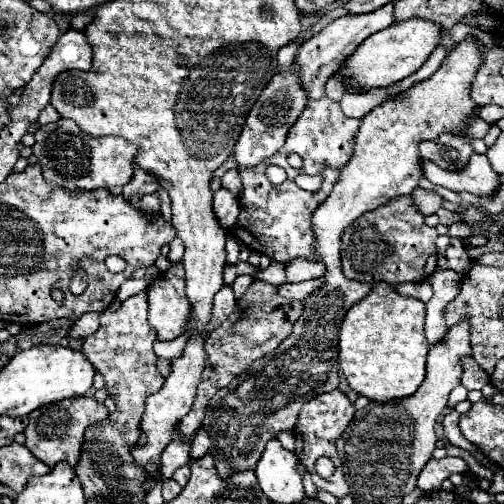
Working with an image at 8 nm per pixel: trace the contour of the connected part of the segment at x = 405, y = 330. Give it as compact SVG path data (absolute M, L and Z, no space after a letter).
M376 282L372 292L348 310L340 326L338 364L354 392L374 402L388 402L412 396L418 390L428 354L424 316L424 302L396 294L386 282Z

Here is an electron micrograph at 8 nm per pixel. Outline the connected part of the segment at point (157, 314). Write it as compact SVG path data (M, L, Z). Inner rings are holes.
M180 264L162 272L146 290L148 320L158 330L158 340L174 340L186 332L192 304L184 292L184 268Z

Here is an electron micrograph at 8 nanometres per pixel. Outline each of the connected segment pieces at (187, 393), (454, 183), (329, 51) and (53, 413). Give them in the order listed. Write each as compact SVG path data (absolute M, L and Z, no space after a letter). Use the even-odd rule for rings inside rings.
M196 334L188 340L188 344L184 348L184 354L180 358L172 360L172 372L166 380L168 384L164 384L158 394L152 394L152 398L146 400L146 412L142 416L142 422L140 422L140 430L148 436L148 444L132 448L132 456L140 466L146 466L148 462L158 464L158 456L172 442L170 430L174 430L174 424L178 422L178 418L186 416L186 412L190 412L190 408L194 404L194 396L196 396L196 388L200 384L200 374L202 374L202 368L204 368L204 360L206 360L204 334Z
M474 154L470 158L470 164L462 172L442 172L436 164L430 164L428 160L422 162L424 176L436 184L444 186L452 192L470 192L476 196L492 196L498 192L502 184L502 176L496 174L488 162L486 156Z
M386 4L374 12L368 14L350 14L344 18L338 18L334 22L330 22L322 32L314 34L312 38L308 38L306 42L300 44L298 54L296 54L296 64L300 66L300 82L308 92L308 98L322 98L324 96L324 84L330 78L330 74L334 74L340 64L374 32L380 32L384 28L388 28L394 22L394 4Z
M78 396L78 398L46 404L28 416L30 422L24 430L26 448L48 466L56 466L58 462L68 462L70 466L76 466L78 456L80 456L84 430L90 424L104 420L106 416L108 416L108 408L90 396Z

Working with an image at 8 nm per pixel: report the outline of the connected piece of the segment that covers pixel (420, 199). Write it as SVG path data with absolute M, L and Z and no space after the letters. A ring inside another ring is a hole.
M416 188L412 192L416 204L420 206L420 210L428 216L428 214L436 214L440 208L442 208L442 202L444 198L440 194L436 194L434 190L424 190L424 188Z

